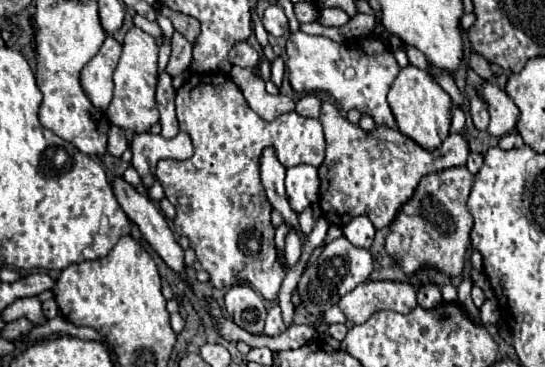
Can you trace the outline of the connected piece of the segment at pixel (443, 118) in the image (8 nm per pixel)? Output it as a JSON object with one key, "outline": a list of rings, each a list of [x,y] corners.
{"outline":[[[405,66],[401,68],[399,76],[395,78],[391,90],[389,90],[389,106],[395,114],[399,132],[415,140],[419,146],[433,150],[437,148],[447,136],[451,126],[451,98],[449,94],[429,76],[427,70],[421,70],[417,66]]]}

